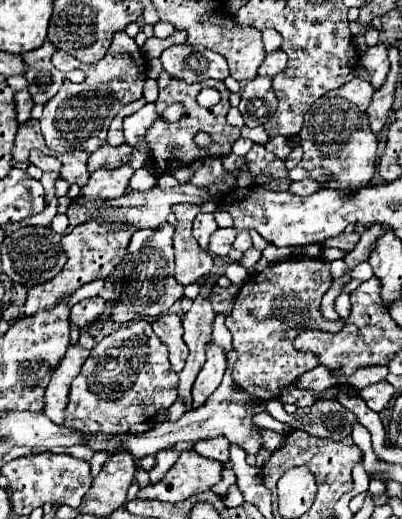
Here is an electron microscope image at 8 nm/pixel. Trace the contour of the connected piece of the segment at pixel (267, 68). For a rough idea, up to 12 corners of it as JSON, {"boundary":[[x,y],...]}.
{"boundary":[[283,49],[269,53],[259,67],[259,75],[275,77],[287,65]]}

